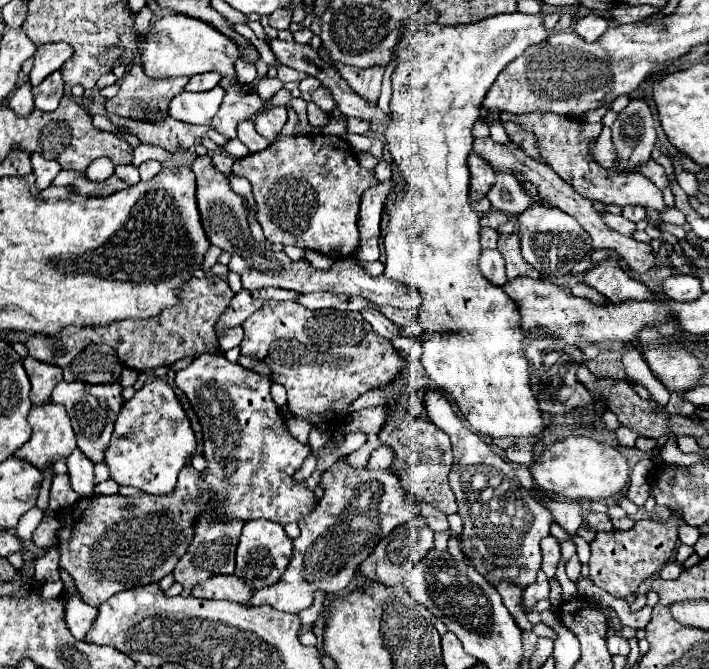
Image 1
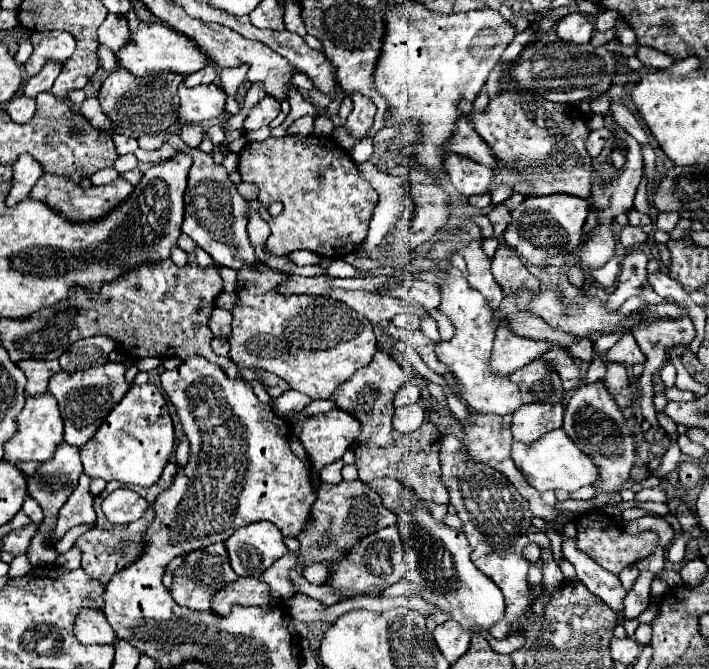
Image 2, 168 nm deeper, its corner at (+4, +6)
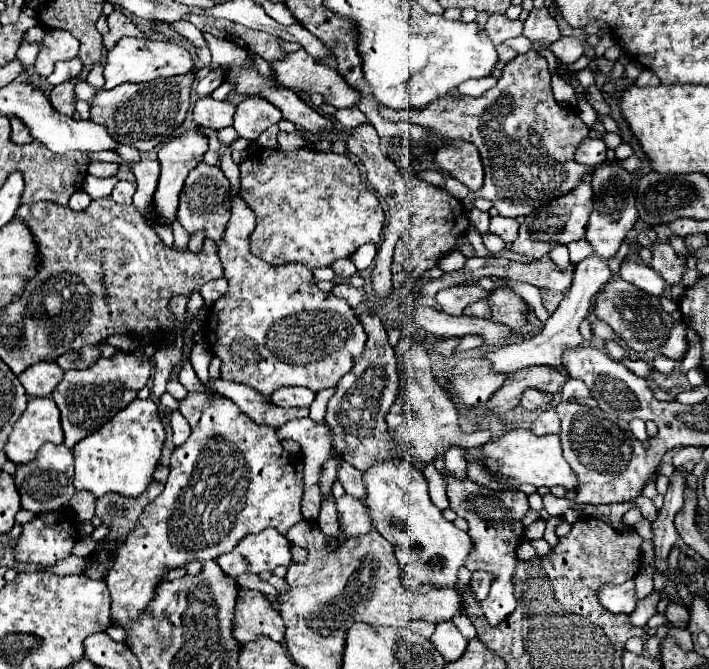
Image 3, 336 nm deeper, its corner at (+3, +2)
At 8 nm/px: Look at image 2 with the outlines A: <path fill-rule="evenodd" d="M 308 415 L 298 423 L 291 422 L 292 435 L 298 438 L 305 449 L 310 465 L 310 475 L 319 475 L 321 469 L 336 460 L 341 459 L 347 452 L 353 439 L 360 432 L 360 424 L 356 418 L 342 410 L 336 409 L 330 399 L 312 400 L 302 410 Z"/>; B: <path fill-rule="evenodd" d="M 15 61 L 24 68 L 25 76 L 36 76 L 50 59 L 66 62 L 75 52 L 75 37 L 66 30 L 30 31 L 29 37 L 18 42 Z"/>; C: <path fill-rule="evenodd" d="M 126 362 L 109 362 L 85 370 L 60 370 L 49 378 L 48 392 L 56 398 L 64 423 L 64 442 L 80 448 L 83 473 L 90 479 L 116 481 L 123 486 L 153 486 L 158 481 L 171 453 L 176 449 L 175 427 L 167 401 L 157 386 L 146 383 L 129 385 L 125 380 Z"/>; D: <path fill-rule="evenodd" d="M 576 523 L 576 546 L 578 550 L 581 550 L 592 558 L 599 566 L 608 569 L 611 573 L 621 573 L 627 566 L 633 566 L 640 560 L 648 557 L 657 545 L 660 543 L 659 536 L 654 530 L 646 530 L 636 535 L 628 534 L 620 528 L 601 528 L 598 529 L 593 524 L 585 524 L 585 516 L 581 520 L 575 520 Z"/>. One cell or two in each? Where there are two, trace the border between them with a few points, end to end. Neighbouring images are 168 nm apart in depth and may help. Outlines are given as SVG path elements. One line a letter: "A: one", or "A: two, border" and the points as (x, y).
A: two, border (335, 408), (322, 413), (308, 415)
B: two, border (27, 37), (32, 50), (23, 65)
C: two, border (130, 386), (94, 434), (79, 447)
D: one

